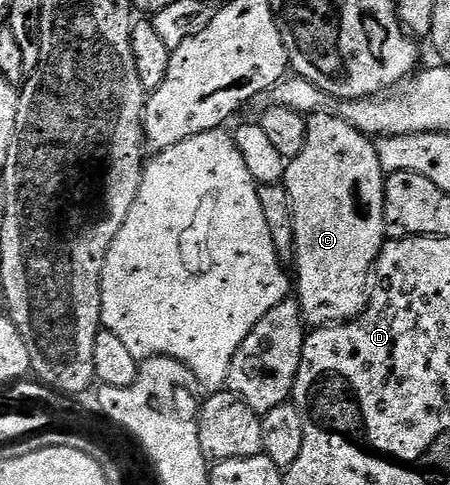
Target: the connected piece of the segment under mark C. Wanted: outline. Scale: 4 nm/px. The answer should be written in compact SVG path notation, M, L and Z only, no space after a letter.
M335 112L313 114L305 125L302 152L291 159L285 168L282 185L292 206L294 228L294 294L300 304L301 315L309 327L335 326L338 322L351 322L368 305L370 275L380 255L386 235L384 233L384 170L378 162L375 141L358 132Z

